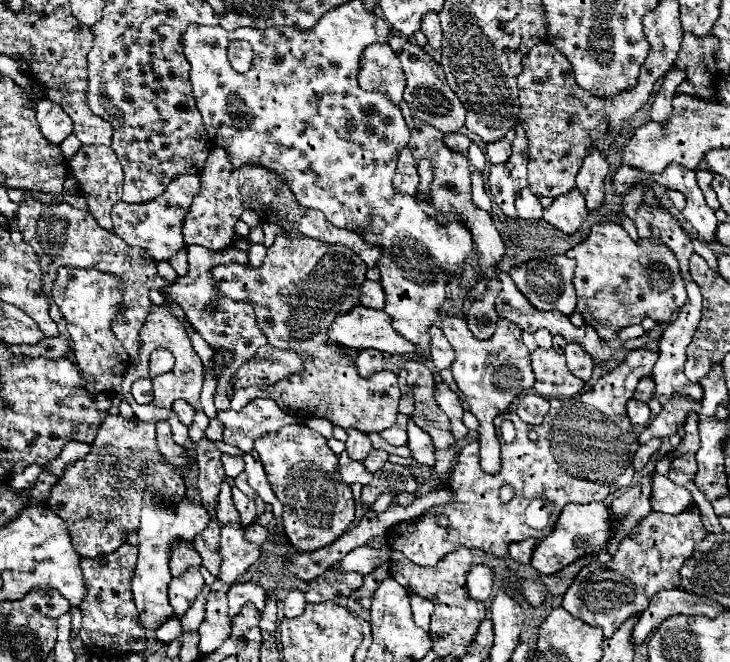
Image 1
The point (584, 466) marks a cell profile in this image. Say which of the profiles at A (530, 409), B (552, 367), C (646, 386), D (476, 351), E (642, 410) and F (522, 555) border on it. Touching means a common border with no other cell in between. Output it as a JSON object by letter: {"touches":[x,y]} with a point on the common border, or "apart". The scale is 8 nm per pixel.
{"A":{"touches":[529,422]},"B":{"touches":[568,397]},"C":{"touches":[638,383]},"D":{"touches":[498,415]},"E":{"touches":[627,416]},"F":{"touches":[520,540]}}

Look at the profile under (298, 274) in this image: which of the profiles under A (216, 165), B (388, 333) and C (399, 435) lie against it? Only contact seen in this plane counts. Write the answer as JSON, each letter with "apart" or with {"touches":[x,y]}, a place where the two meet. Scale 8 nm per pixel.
{"A":{"touches":[331,243]},"B":{"touches":[332,323]},"C":{"touches":[389,426]}}

